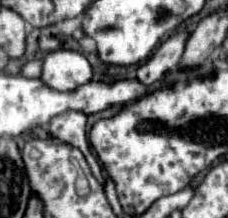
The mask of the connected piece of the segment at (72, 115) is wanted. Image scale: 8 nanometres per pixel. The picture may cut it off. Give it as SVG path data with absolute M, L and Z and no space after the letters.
M66 111L58 117L54 117L50 121L50 133L60 139L62 143L68 143L68 145L74 145L78 147L84 157L88 159L88 165L92 169L92 175L104 185L104 175L102 175L102 169L100 169L100 163L96 161L96 157L92 155L90 151L90 145L88 145L88 139L86 139L86 133L84 133L84 127L86 127L86 113L82 111Z

